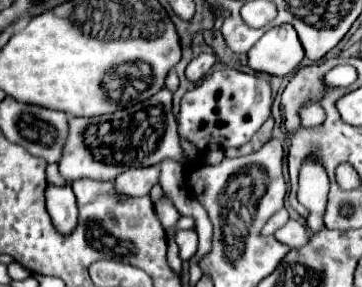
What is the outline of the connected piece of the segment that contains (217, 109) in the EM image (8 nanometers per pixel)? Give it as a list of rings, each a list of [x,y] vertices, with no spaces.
[[[225,67],[203,77],[199,87],[183,95],[177,119],[179,135],[195,143],[199,151],[239,147],[247,143],[253,137],[253,133],[271,117],[271,105],[273,93],[271,85],[265,79],[259,79],[253,73],[243,73]]]

